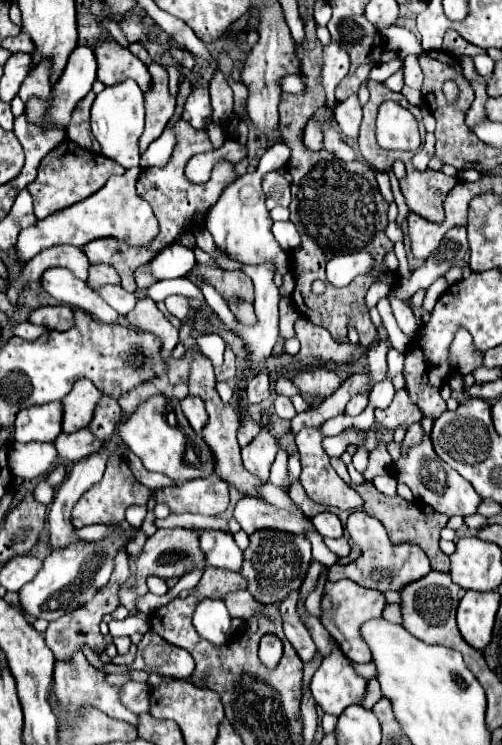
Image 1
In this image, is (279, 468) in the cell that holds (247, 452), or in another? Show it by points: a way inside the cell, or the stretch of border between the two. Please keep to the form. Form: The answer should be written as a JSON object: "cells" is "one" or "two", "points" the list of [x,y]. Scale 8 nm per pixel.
{"cells":"two","points":[[269,481],[269,472],[274,462],[274,459],[276,458],[277,453],[275,438]]}

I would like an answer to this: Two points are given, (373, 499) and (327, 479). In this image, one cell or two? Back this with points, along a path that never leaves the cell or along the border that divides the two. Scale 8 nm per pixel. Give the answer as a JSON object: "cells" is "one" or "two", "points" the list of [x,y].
{"cells":"two","points":[[329,458],[334,471],[364,499],[364,505],[359,509]]}

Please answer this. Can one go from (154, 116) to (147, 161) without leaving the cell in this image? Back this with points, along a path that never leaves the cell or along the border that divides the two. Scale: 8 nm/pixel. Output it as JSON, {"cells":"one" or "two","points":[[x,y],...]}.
{"cells":"two","points":[[142,154],[146,152],[152,141],[156,141],[162,135],[172,120]]}

